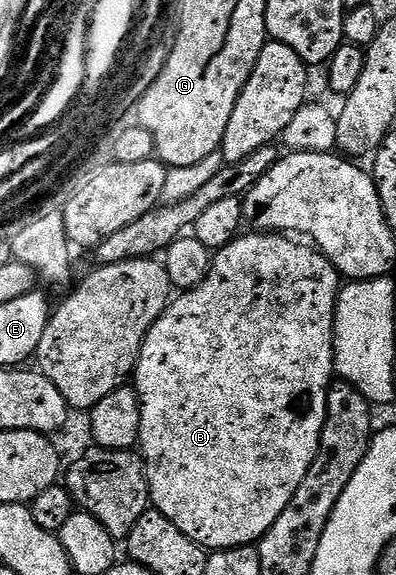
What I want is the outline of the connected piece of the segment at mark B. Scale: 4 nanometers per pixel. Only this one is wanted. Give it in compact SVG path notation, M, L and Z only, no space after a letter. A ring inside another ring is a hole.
M243 233L229 245L214 252L205 281L201 281L201 285L197 285L192 291L176 294L164 309L163 316L149 329L139 350L139 359L135 363L133 386L139 395L141 425L137 447L147 472L150 506L169 517L169 521L173 521L173 525L177 525L177 529L181 529L185 537L189 537L200 547L224 551L230 547L258 544L273 525L273 521L281 517L285 505L289 505L301 481L305 481L319 451L321 433L327 420L327 393L333 386L335 369L335 302L339 300L340 290L339 272L323 256L322 251L314 246L279 233Z

